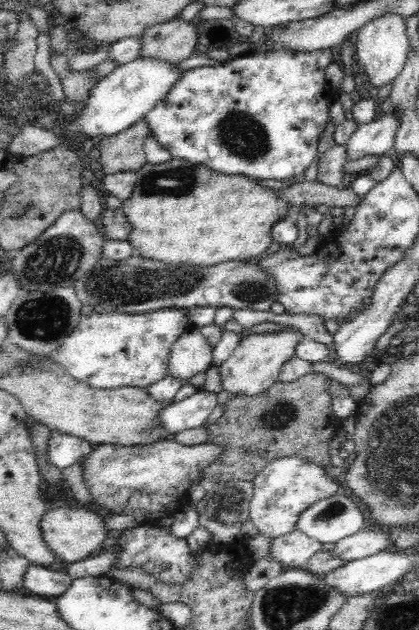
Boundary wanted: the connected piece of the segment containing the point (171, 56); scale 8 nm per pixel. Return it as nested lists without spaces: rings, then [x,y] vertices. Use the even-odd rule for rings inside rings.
[[[173,18],[148,27],[139,37],[139,57],[180,63],[188,58],[196,45],[196,28],[190,21]]]

